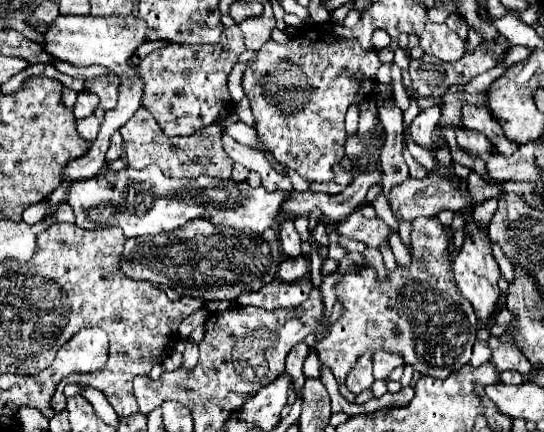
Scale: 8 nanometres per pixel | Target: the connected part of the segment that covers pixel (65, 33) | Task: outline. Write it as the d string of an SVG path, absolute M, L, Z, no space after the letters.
M57 16L57 20L47 28L45 38L43 38L43 50L49 52L51 56L69 62L73 66L107 66L121 78L119 86L119 98L127 100L117 100L117 106L111 112L105 112L105 120L99 128L97 140L91 144L89 152L81 156L79 160L73 160L67 164L63 172L63 180L75 182L75 180L89 180L97 176L97 172L103 170L105 166L105 154L111 142L111 136L137 112L143 90L141 90L141 80L137 74L137 68L129 64L131 56L135 50L145 42L147 38L147 24L143 20L137 20L135 16L107 16L107 18L93 18L93 16Z

